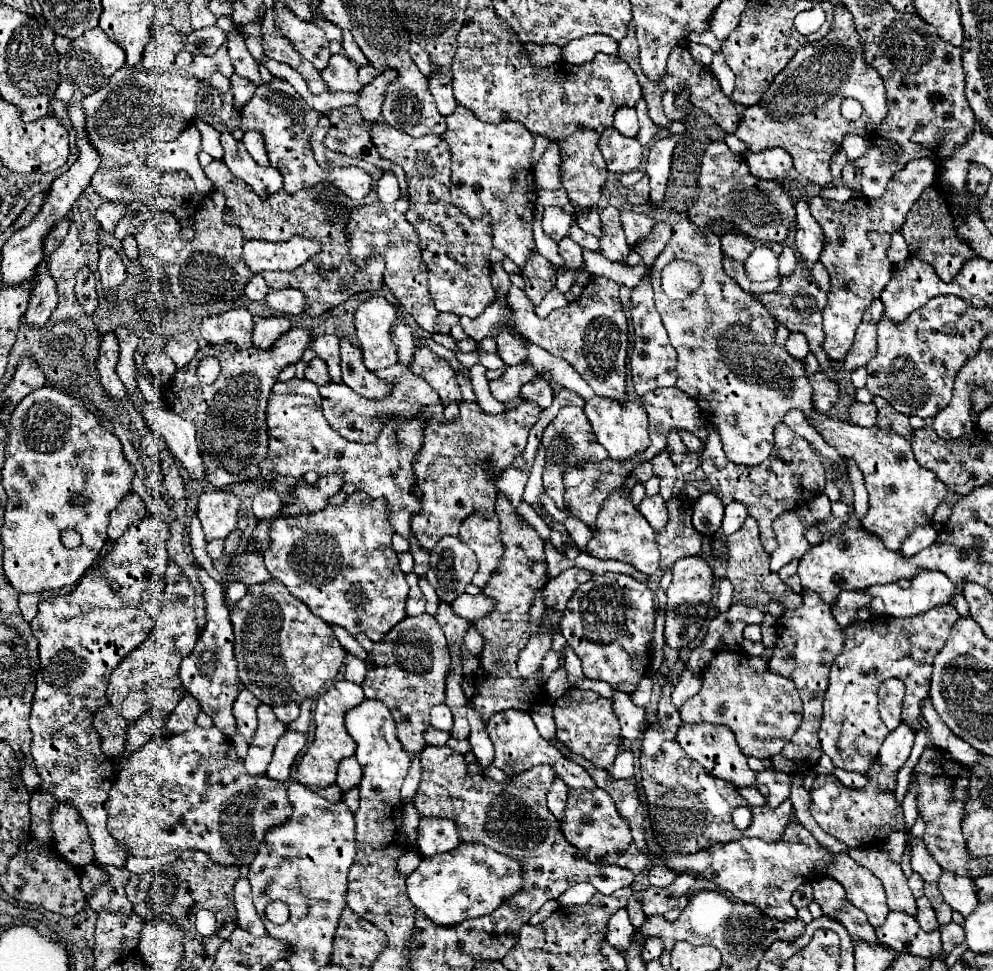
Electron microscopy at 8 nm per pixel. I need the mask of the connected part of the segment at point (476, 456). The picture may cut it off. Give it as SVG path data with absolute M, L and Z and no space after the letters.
M394 364L390 368L376 370L374 374L380 380L392 384L390 396L384 398L382 402L374 402L374 400L366 400L366 398L358 396L356 392L352 392L352 388L348 388L342 382L340 384L330 382L330 384L320 388L320 396L322 396L320 406L322 406L324 418L328 420L328 424L342 438L360 444L374 442L378 438L378 434L382 432L382 426L386 426L388 420L404 420L404 418L412 418L412 416L422 416L424 418L424 438L422 438L420 458L414 460L414 474L416 474L416 490L414 490L414 494L420 498L422 510L412 514L412 534L416 536L416 540L420 542L422 548L426 544L424 550L432 550L436 540L440 540L440 536L444 536L444 534L458 536L460 524L468 516L482 514L484 518L490 518L494 514L494 502L496 502L498 488L494 486L490 476L496 474L496 472L502 472L504 468L508 468L514 462L514 458L524 452L528 432L534 426L534 422L538 420L542 410L532 402L520 402L520 406L516 406L514 410L504 410L502 414L492 416L492 414L484 414L476 402L472 402L472 404L462 402L460 404L462 416L456 422L450 424L444 418L444 406L442 406L440 398L436 396L436 392L424 380L420 380L420 376L416 376L410 368L406 368L404 364Z

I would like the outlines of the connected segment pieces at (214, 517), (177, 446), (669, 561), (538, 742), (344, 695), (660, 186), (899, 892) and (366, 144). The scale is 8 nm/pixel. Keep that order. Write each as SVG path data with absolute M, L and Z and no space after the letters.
M214 490L204 492L198 500L198 518L204 528L206 540L226 538L234 528L238 520L240 500L226 490Z
M158 402L144 404L144 418L148 426L168 442L170 452L178 458L186 472L190 472L196 480L204 480L204 464L196 444L194 424Z
M676 496L668 502L668 526L656 534L660 546L660 568L668 570L678 558L698 556L702 534L692 526L692 502Z
M516 710L498 712L496 716L492 716L492 720L488 720L488 736L490 736L494 750L496 750L494 764L508 776L520 774L520 772L528 770L530 766L536 766L536 764L552 764L552 768L556 768L556 774L560 778L564 778L570 788L580 788L580 790L594 790L596 788L596 782L590 778L590 774L582 766L578 766L576 762L562 756L554 746L550 746L538 734L528 712L516 712Z
M336 680L316 702L316 710L314 710L314 722L316 722L316 736L312 746L308 748L308 752L300 758L298 766L296 766L296 780L304 786L318 786L318 788L326 788L330 784L336 782L336 766L340 764L340 760L354 756L356 752L356 744L352 740L352 736L346 732L344 726L344 716L350 708L358 706L364 700L364 692L362 686L348 682L348 680Z
M672 136L672 138L656 140L652 144L650 154L648 154L648 162L646 162L646 174L650 176L650 198L648 198L648 206L662 208L664 190L666 190L666 182L668 182L668 176L670 176L672 152L674 152L676 144L680 144L684 140L688 140L688 144L692 142L690 138L684 138L684 136Z
M850 848L848 856L882 880L890 910L900 910L908 916L916 916L916 898L912 896L898 862L890 860L886 852L878 852L876 848Z
M346 106L346 108L338 108L338 110L328 110L322 112L324 116L328 116L330 120L330 130L328 136L324 138L324 148L334 150L334 152L342 152L346 156L354 156L366 162L372 162L376 168L380 168L382 172L392 170L392 162L384 160L376 148L372 146L368 128L370 124L366 124L366 120L362 118L360 110L354 106Z

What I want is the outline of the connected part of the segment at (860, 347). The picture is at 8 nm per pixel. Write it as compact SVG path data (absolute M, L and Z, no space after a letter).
M880 298L868 306L856 331L851 349L844 359L841 372L850 373L858 366L865 366L876 354L876 324L884 312Z

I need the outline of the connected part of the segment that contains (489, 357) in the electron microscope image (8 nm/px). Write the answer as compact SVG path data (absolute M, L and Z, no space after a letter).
M478 346L476 350L478 350L478 358L480 358L480 364L482 364L484 368L504 368L504 366L500 364L500 358L498 358L496 354L488 354L488 352L482 352L482 350L480 350L480 346Z

